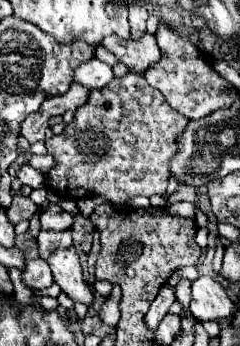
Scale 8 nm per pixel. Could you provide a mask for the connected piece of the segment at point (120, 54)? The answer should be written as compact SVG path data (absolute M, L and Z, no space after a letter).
M144 33L140 41L134 41L134 39L124 41L124 39L110 37L110 39L102 41L102 45L108 51L112 51L118 57L118 61L126 63L132 73L144 73L160 57L156 39L150 33Z

